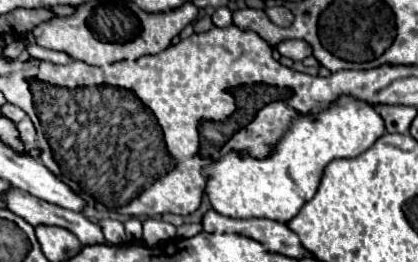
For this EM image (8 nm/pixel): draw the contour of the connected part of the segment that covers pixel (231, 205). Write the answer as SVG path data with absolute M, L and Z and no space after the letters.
M342 96L334 106L320 114L304 114L302 118L294 120L270 158L240 158L236 152L230 152L222 160L210 164L206 168L206 194L214 210L224 216L270 218L286 224L316 194L324 168L332 160L356 158L358 154L366 152L384 132L384 120L372 106L350 96Z

